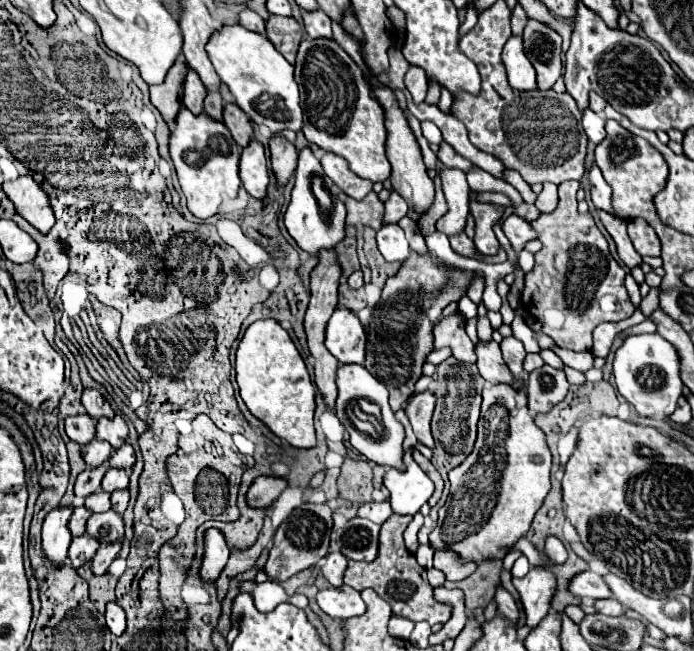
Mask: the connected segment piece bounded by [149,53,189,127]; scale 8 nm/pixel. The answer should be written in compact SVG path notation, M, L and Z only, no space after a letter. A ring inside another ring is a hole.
M181 53L177 57L175 65L171 67L165 83L149 87L151 103L153 103L153 107L157 107L157 111L161 113L161 117L165 119L165 123L169 127L175 123L177 113L183 107L183 103L181 103L183 101L183 81L185 81L187 71L189 71L189 67L187 67L187 61Z

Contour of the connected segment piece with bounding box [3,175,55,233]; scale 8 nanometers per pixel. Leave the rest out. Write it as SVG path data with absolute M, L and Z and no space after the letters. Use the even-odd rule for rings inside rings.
M23 175L15 181L3 183L3 191L13 201L17 213L41 233L47 233L55 225L49 197L31 175Z

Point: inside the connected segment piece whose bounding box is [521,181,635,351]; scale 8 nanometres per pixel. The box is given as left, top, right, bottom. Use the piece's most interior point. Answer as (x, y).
(576, 284)

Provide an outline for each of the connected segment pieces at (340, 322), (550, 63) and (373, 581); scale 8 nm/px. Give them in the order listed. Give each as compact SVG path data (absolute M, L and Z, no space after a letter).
M337 309L327 323L325 347L341 365L363 363L367 333L359 319L349 309Z
M529 19L523 31L523 43L529 61L537 71L537 87L551 89L553 83L563 75L559 35L549 27L543 27L543 23Z
M393 513L383 525L381 525L381 537L379 537L379 555L375 563L359 563L349 561L349 567L345 571L345 585L363 591L365 587L375 589L391 607L393 615L411 619L411 621L427 621L429 625L435 623L447 623L451 617L451 605L439 603L433 599L433 587L427 581L427 571L417 563L415 555L411 555L403 541L403 531L407 529L413 515L397 515Z

